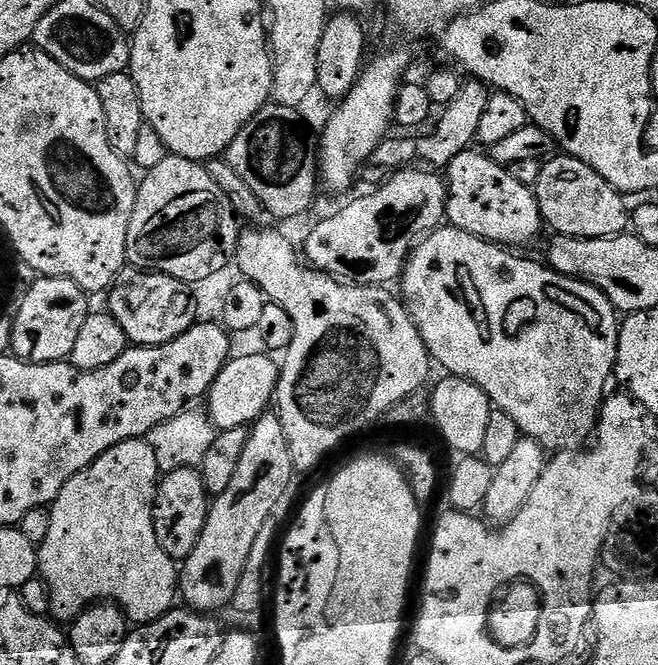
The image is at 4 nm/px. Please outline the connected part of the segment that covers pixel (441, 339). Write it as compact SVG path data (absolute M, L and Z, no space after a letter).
M441 226L424 237L412 249L412 255L408 257L408 262L404 265L402 279L398 284L398 287L404 291L402 303L407 308L410 318L426 346L429 357L435 363L437 360L445 368L443 371L447 375L474 382L474 386L481 388L499 411L510 414L510 418L514 418L514 422L518 422L523 435L534 438L534 442L538 442L545 450L551 450L553 453L576 450L583 445L580 443L584 439L587 441L593 435L596 418L600 414L600 406L606 399L604 387L607 386L608 380L610 384L614 376L616 347L620 337L618 313L616 307L606 298L606 294L599 292L594 285L588 284L585 280L575 280L569 276L563 276L543 263L540 265L535 264L532 260L523 260L522 257L515 256L512 252L515 251L498 244L492 244L474 234L466 234L466 230Z

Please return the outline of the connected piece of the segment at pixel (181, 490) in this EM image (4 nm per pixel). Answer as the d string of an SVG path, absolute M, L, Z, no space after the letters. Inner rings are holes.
M189 466L161 475L160 483L156 485L156 505L152 508L154 534L158 534L158 546L162 546L162 550L166 550L172 560L182 562L192 553L194 546L198 546L209 507L208 491L195 467Z

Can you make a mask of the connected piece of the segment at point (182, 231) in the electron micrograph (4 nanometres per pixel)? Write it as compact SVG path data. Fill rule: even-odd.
M170 154L160 165L147 169L145 176L148 177L139 181L136 190L134 214L126 234L127 263L136 270L161 272L170 278L178 278L189 286L196 286L199 280L208 280L218 275L227 264L231 265L242 224L222 186L210 178L207 167L203 163Z

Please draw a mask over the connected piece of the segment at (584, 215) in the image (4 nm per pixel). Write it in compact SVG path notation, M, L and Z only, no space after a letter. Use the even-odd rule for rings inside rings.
M556 154L541 167L534 189L545 225L557 236L606 238L621 235L630 224L630 204L602 174L590 170L586 162L567 154Z

